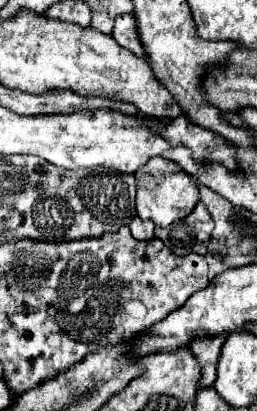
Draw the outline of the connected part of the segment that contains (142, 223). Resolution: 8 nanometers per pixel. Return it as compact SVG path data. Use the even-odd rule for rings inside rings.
M135 216L133 220L131 220L131 234L133 234L133 238L137 238L137 240L151 240L155 234L155 224L151 222L151 220L141 220L139 216Z

